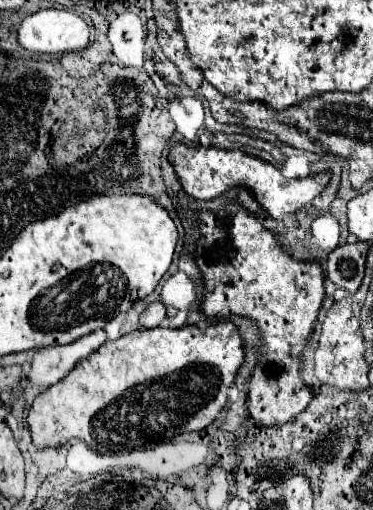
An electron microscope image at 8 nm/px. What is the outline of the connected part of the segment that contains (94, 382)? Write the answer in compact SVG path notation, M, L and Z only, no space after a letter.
M220 321L208 329L186 325L182 329L138 329L116 341L106 341L88 359L80 361L68 377L40 393L28 413L28 425L36 447L58 447L70 439L88 443L98 453L140 449L178 433L202 431L216 421L228 403L228 391L244 365L244 341L230 321Z

